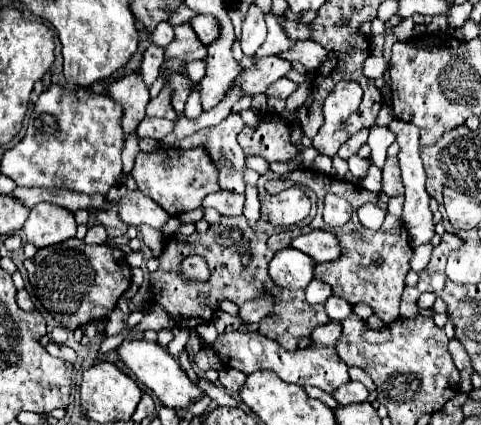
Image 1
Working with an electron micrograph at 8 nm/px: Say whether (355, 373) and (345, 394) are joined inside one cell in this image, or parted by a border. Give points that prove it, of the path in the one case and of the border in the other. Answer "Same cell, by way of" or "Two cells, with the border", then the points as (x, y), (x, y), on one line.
Two cells, with the border (351, 380), (362, 383), (362, 385), (366, 387), (369, 393)

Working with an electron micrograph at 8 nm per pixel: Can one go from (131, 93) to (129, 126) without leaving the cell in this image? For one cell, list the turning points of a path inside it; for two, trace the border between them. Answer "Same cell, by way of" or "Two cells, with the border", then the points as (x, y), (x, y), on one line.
Same cell, by way of (135, 109)

